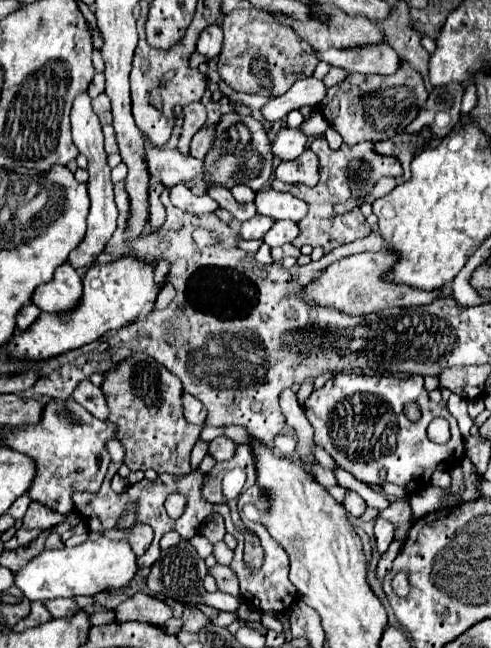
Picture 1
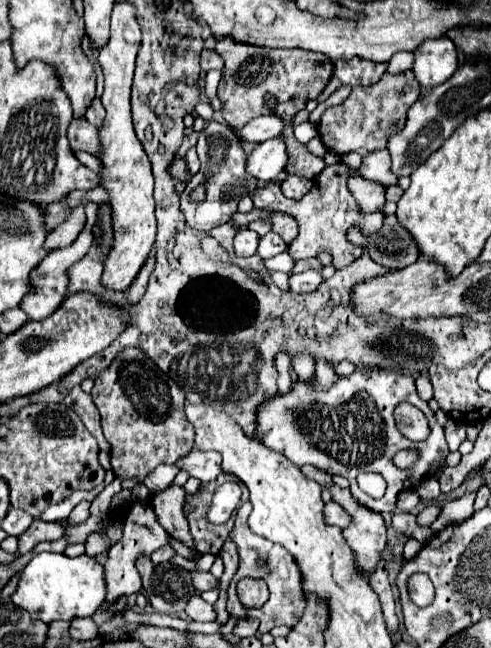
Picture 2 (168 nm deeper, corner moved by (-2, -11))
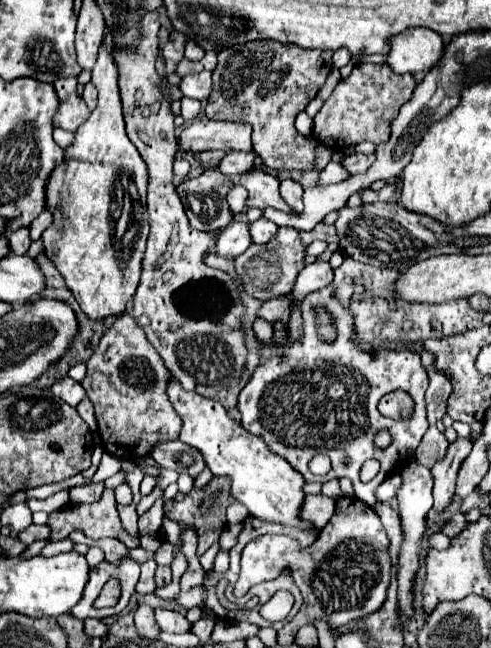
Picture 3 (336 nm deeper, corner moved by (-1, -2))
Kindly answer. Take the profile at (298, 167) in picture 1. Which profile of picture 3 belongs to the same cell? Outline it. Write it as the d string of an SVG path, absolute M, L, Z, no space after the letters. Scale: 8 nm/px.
M282 180L280 182L280 196L290 206L294 214L302 212L302 186L294 180Z

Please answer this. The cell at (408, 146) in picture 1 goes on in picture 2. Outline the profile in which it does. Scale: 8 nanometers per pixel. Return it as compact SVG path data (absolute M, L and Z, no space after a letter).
M387 149L365 155L363 163L359 167L359 175L365 179L371 179L371 181L377 181L385 187L397 185L397 181L399 181L397 175L391 175L391 153Z

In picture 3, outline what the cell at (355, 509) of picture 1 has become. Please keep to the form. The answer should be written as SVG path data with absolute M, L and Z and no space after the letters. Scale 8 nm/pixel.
M324 494L306 496L302 502L302 520L310 522L316 530L322 530L336 510L336 502Z

